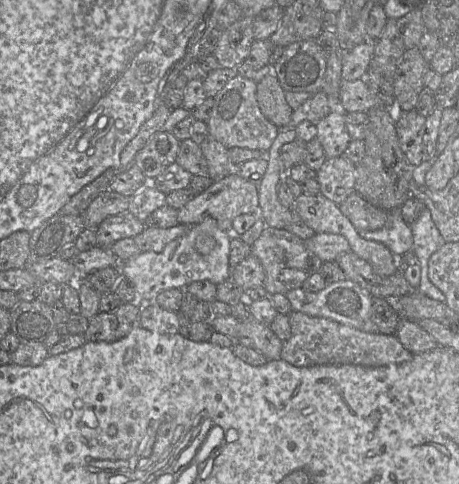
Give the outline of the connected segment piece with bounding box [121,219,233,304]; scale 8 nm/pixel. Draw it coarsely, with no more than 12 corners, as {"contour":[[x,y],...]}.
{"contour":[[213,219],[121,263],[138,302],[230,278],[233,234]]}

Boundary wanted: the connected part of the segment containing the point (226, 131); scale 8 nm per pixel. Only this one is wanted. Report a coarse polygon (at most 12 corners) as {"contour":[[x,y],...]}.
{"contour":[[232,72],[214,97],[209,136],[267,152],[279,129],[257,83]]}

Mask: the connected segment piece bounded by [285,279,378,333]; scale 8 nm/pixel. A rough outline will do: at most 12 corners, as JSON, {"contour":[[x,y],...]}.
{"contour":[[350,279],[285,294],[293,311],[368,333],[373,296]]}

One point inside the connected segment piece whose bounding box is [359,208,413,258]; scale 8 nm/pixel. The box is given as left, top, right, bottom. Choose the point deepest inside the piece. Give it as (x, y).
(398, 237)

